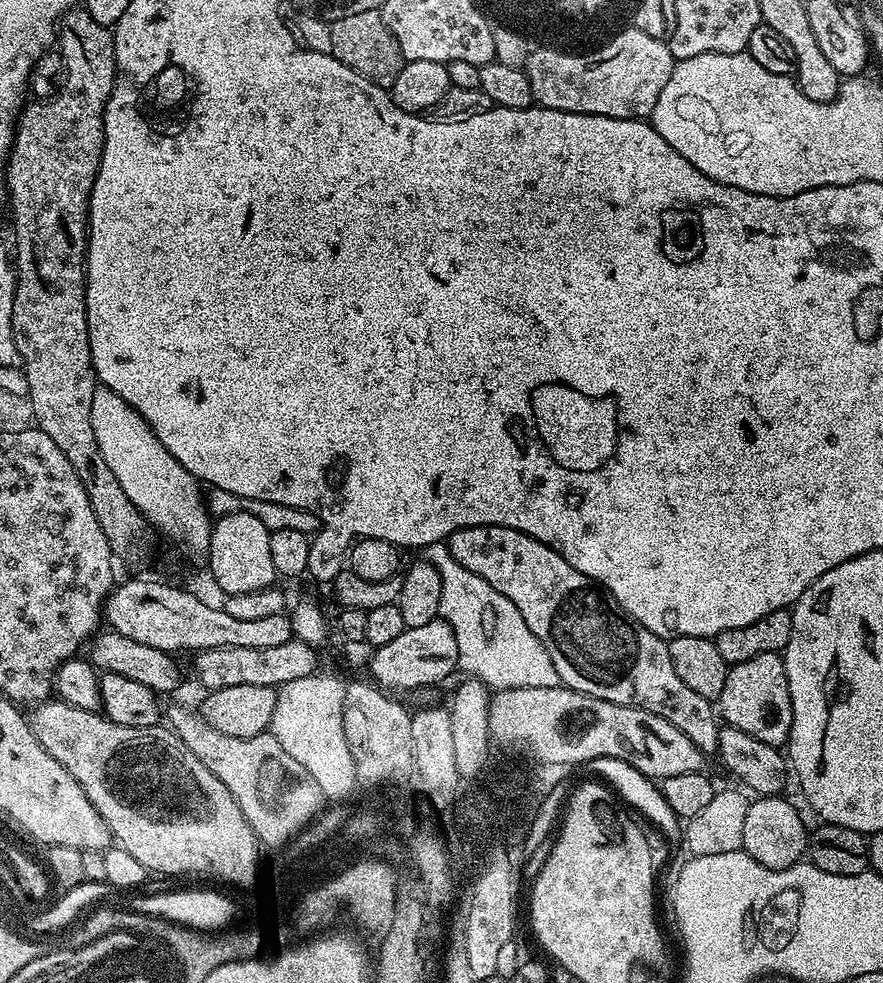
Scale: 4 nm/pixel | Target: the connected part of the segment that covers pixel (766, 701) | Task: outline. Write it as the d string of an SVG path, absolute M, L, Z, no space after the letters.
M778 652L758 654L758 658L750 658L750 662L731 665L726 686L722 686L718 712L725 725L758 738L758 742L787 745L792 725L792 703L784 673L783 655Z

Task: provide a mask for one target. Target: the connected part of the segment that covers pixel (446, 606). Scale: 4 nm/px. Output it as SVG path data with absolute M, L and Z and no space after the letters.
M447 543L432 544L423 549L423 559L438 572L438 578L442 584L439 615L454 630L454 638L458 642L458 661L461 669L465 668L469 677L479 680L492 690L505 688L555 688L560 684L558 670L554 670L554 662L550 662L550 654L530 634L530 626L522 622L522 614L518 614L518 606L510 602L494 586L490 586L478 574L470 574L466 566L462 566L448 552Z

